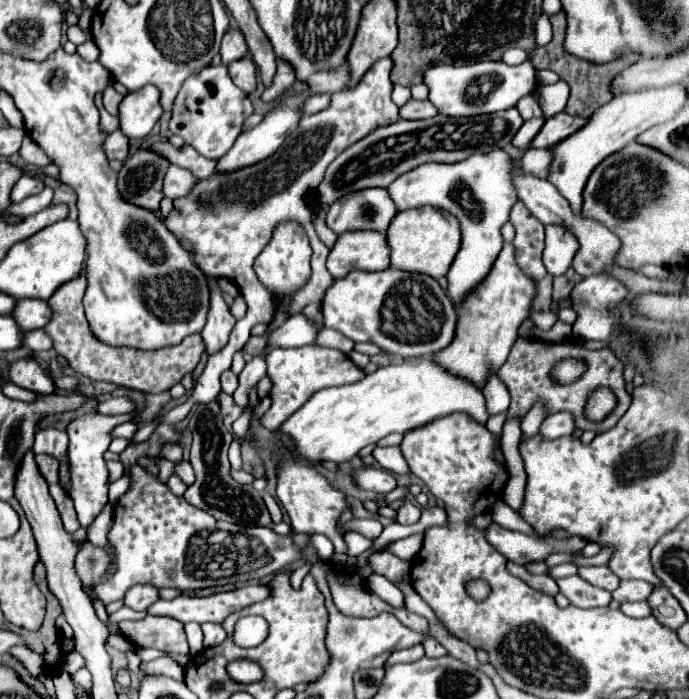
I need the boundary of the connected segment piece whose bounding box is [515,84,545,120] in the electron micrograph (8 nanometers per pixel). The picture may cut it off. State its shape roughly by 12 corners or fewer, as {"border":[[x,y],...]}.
{"border":[[539,84],[515,108],[523,120],[543,118]]}

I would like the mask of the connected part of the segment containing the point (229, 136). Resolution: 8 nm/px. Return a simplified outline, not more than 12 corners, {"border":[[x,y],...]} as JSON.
{"border":[[209,66],[181,86],[169,128],[221,160],[253,114],[227,74]]}

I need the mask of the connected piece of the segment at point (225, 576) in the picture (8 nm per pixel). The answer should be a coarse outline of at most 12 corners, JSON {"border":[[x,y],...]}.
{"border":[[131,468],[109,556],[75,560],[103,604],[133,584],[263,578],[303,558],[291,536],[217,520]]}

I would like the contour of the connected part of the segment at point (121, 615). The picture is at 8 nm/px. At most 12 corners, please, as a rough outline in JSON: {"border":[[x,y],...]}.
{"border":[[123,606],[109,621],[117,624],[121,620],[139,620],[143,612]]}

